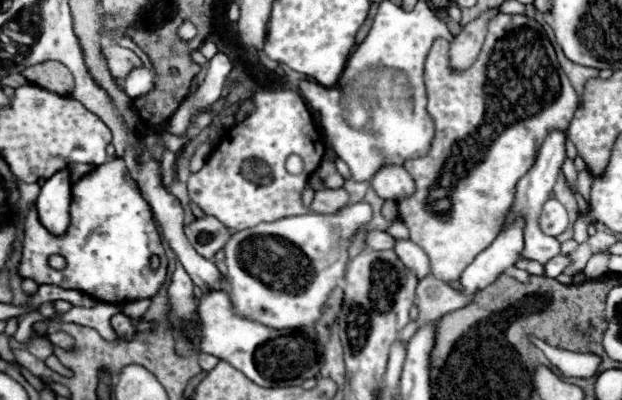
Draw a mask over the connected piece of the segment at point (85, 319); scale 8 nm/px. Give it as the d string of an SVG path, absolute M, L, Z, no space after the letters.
M96 303L94 307L72 307L68 313L62 315L62 321L72 321L78 325L86 325L96 329L106 341L114 341L118 335L114 333L110 325L110 317L118 313L122 305L108 305L108 303Z

